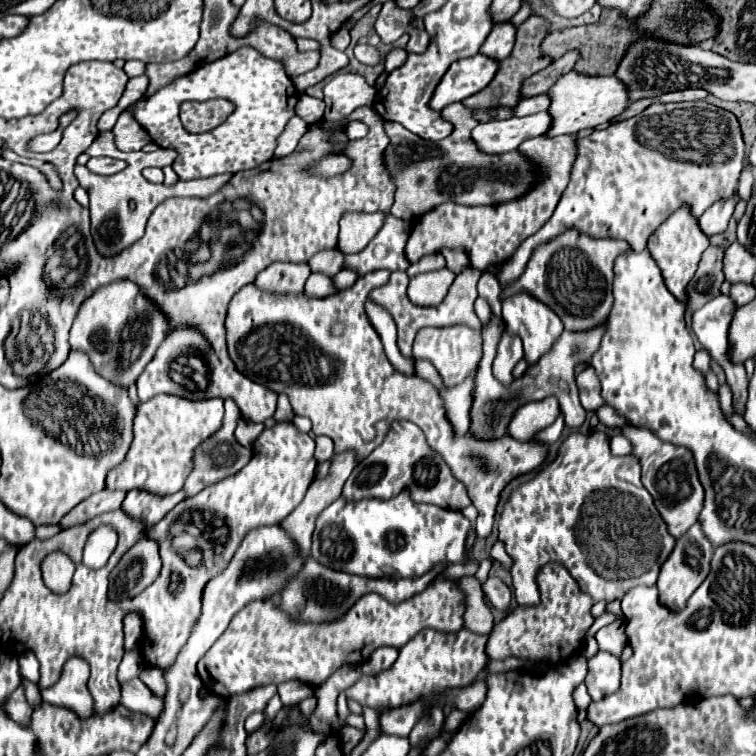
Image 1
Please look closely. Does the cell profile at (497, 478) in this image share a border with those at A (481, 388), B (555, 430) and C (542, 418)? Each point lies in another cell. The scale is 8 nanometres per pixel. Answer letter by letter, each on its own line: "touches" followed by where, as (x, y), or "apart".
A: touches (486, 440)
B: touches (540, 442)
C: touches (519, 439)

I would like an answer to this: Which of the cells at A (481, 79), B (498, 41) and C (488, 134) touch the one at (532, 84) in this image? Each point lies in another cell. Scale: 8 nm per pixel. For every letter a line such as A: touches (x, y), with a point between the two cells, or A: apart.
A: apart
B: apart
C: apart

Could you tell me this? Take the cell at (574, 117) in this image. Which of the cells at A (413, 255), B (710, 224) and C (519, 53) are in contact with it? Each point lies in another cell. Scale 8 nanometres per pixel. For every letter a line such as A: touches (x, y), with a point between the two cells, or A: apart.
A: touches (559, 135)
B: apart
C: apart

